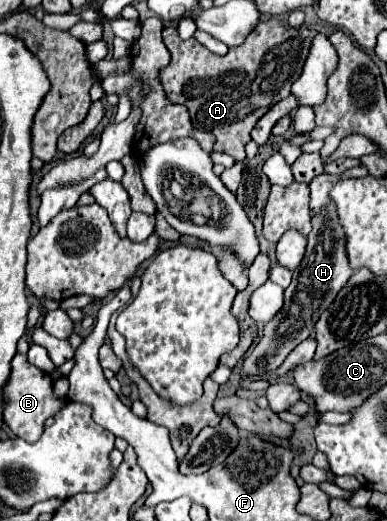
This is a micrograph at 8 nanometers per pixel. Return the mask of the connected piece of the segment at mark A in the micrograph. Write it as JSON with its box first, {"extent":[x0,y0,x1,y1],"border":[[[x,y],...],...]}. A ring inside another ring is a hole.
{"extent":[161,19,317,161],"border":[[[269,19],[257,23],[257,27],[249,33],[243,45],[231,47],[225,57],[219,57],[205,49],[197,39],[183,41],[175,29],[175,25],[167,25],[163,29],[163,41],[171,53],[171,63],[161,69],[161,83],[165,87],[167,99],[171,103],[181,103],[189,109],[189,115],[193,119],[193,125],[201,131],[211,131],[217,137],[215,151],[229,153],[237,161],[245,159],[245,145],[251,141],[251,129],[255,123],[271,109],[271,105],[279,103],[287,95],[291,95],[291,85],[299,79],[303,71],[303,57],[307,59],[311,43],[315,39],[317,31],[309,29],[305,25],[301,27],[285,27],[279,19]]]}

